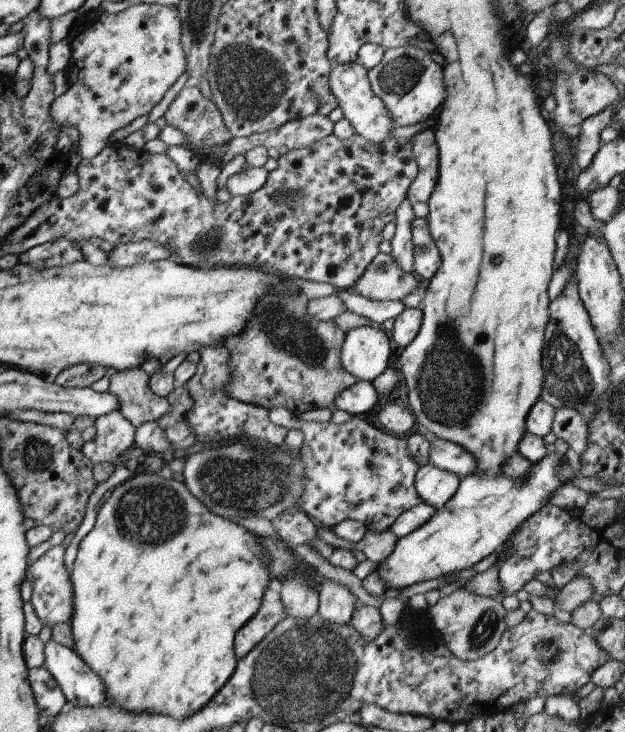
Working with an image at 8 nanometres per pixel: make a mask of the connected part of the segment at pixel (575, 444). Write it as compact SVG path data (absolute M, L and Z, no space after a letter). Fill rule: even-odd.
M567 406L555 408L550 431L566 442L577 455L583 454L587 442L588 426L575 408L567 408Z

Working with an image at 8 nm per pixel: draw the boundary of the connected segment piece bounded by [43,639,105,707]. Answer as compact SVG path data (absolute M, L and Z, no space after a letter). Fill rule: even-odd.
M49 639L44 644L43 666L61 689L68 706L95 707L105 702L101 678L73 649Z

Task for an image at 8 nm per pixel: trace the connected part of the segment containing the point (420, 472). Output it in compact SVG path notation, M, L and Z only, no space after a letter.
M427 463L417 469L413 486L419 500L434 509L440 509L453 496L459 481L455 474Z

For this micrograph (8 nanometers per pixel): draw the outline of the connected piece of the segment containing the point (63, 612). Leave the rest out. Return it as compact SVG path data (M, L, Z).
M65 544L50 547L28 568L33 581L30 595L31 606L42 626L49 626L49 628L55 624L69 624L71 610L73 610L73 588L71 588L69 572L63 565L63 552L65 552Z

